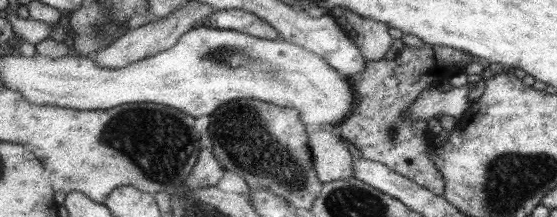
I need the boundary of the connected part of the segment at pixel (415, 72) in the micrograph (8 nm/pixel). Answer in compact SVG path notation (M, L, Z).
M425 43L421 47L410 48L404 46L401 50L395 51L393 54L380 60L371 60L368 62L365 61L364 69L361 70L359 73L353 74L350 77L350 82L353 82L353 87L357 94L357 101L358 101L357 105L350 112L350 115L348 115L348 119L339 123L339 125L337 125L335 129L339 132L341 139L345 140L345 143L346 142L351 143L351 145L354 145L357 149L359 149L361 153L360 156L361 158L365 158L377 163L382 163L383 165L385 165L385 167L388 167L391 171L394 171L395 173L398 173L399 175L402 175L403 177L406 177L407 179L414 181L416 184L419 184L421 187L427 189L427 191L430 191L431 193L434 193L435 195L438 196L443 196L444 178L440 174L440 170L435 166L435 164L429 161L428 153L426 153L426 145L429 143L429 140L433 140L427 137L426 122L420 121L420 119L416 119L416 121L410 121L408 117L402 117L400 113L417 97L417 95L419 95L420 91L423 91L423 89L438 86L440 83L447 81L447 79L449 79L451 75L455 75L455 73L457 72L463 72L465 65L470 62L472 62L472 56L470 54L467 55L462 51L455 50L450 47L431 46Z

